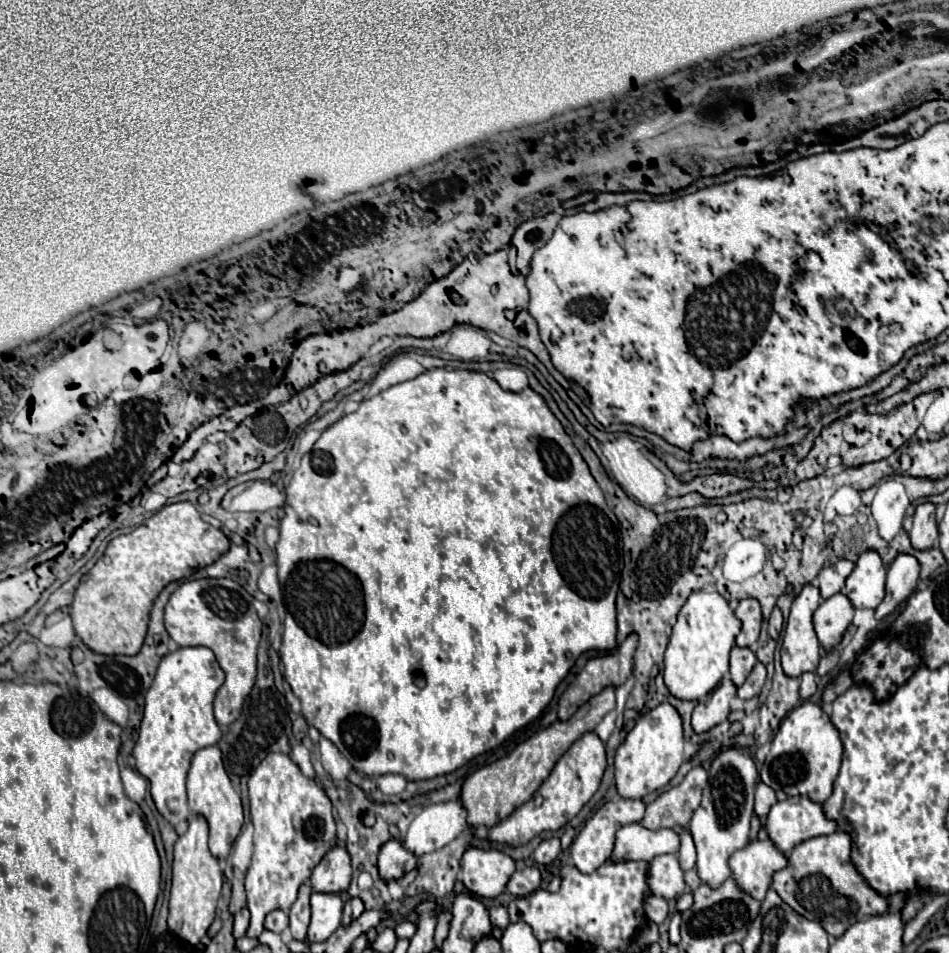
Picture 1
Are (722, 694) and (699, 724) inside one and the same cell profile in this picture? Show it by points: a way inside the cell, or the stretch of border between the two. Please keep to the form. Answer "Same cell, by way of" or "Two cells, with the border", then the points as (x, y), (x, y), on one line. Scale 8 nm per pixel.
Same cell, by way of (714, 699), (703, 721)

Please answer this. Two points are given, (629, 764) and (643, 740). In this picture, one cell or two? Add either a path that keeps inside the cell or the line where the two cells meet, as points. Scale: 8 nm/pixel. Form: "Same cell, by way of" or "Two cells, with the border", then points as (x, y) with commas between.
Same cell, by way of (631, 768), (640, 758)

